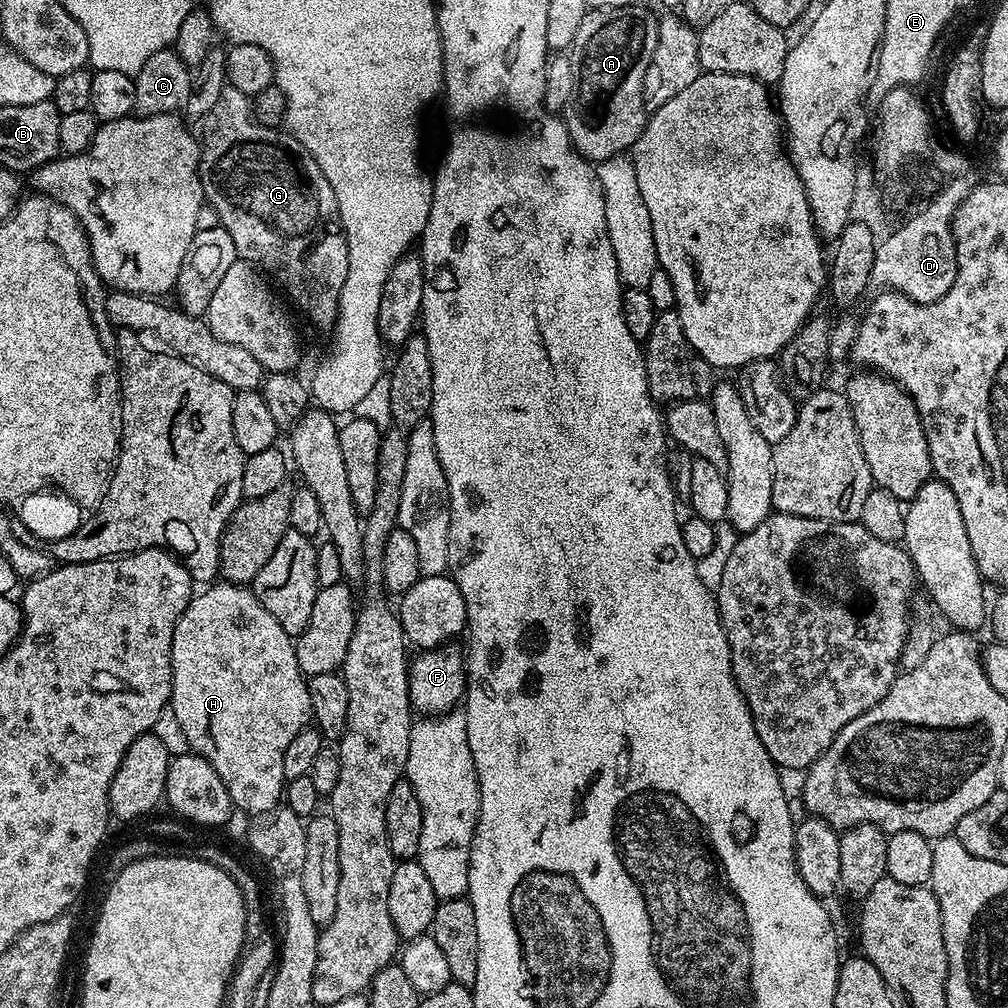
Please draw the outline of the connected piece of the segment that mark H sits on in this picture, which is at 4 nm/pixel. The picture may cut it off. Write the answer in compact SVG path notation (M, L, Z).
M216 582L193 595L192 601L188 603L188 609L184 611L182 618L178 618L174 630L170 707L174 710L174 718L178 718L178 723L181 724L183 732L186 733L189 749L195 752L196 755L210 761L218 774L218 778L222 778L233 805L238 806L239 811L241 808L242 811L256 816L252 818L260 818L265 814L276 811L286 787L284 771L282 770L282 758L278 750L290 746L290 742L294 742L294 738L298 738L298 734L302 729L309 727L312 720L312 699L308 693L308 681L298 666L293 637L288 636L286 630L282 630L282 626L278 626L278 622L274 619L274 614L270 614L270 610L266 610L261 606L258 598L252 593L251 587L229 582Z

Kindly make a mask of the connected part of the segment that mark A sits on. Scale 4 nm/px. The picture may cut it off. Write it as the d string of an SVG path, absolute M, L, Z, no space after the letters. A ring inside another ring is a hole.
M589 8L582 18L582 26L578 26L578 34L570 49L571 59L578 69L576 95L566 112L568 139L572 147L589 162L603 162L623 156L636 143L642 134L644 123L650 115L644 106L642 82L646 78L646 70L650 66L650 58L654 54L654 46L658 42L656 26L658 20L644 8Z

